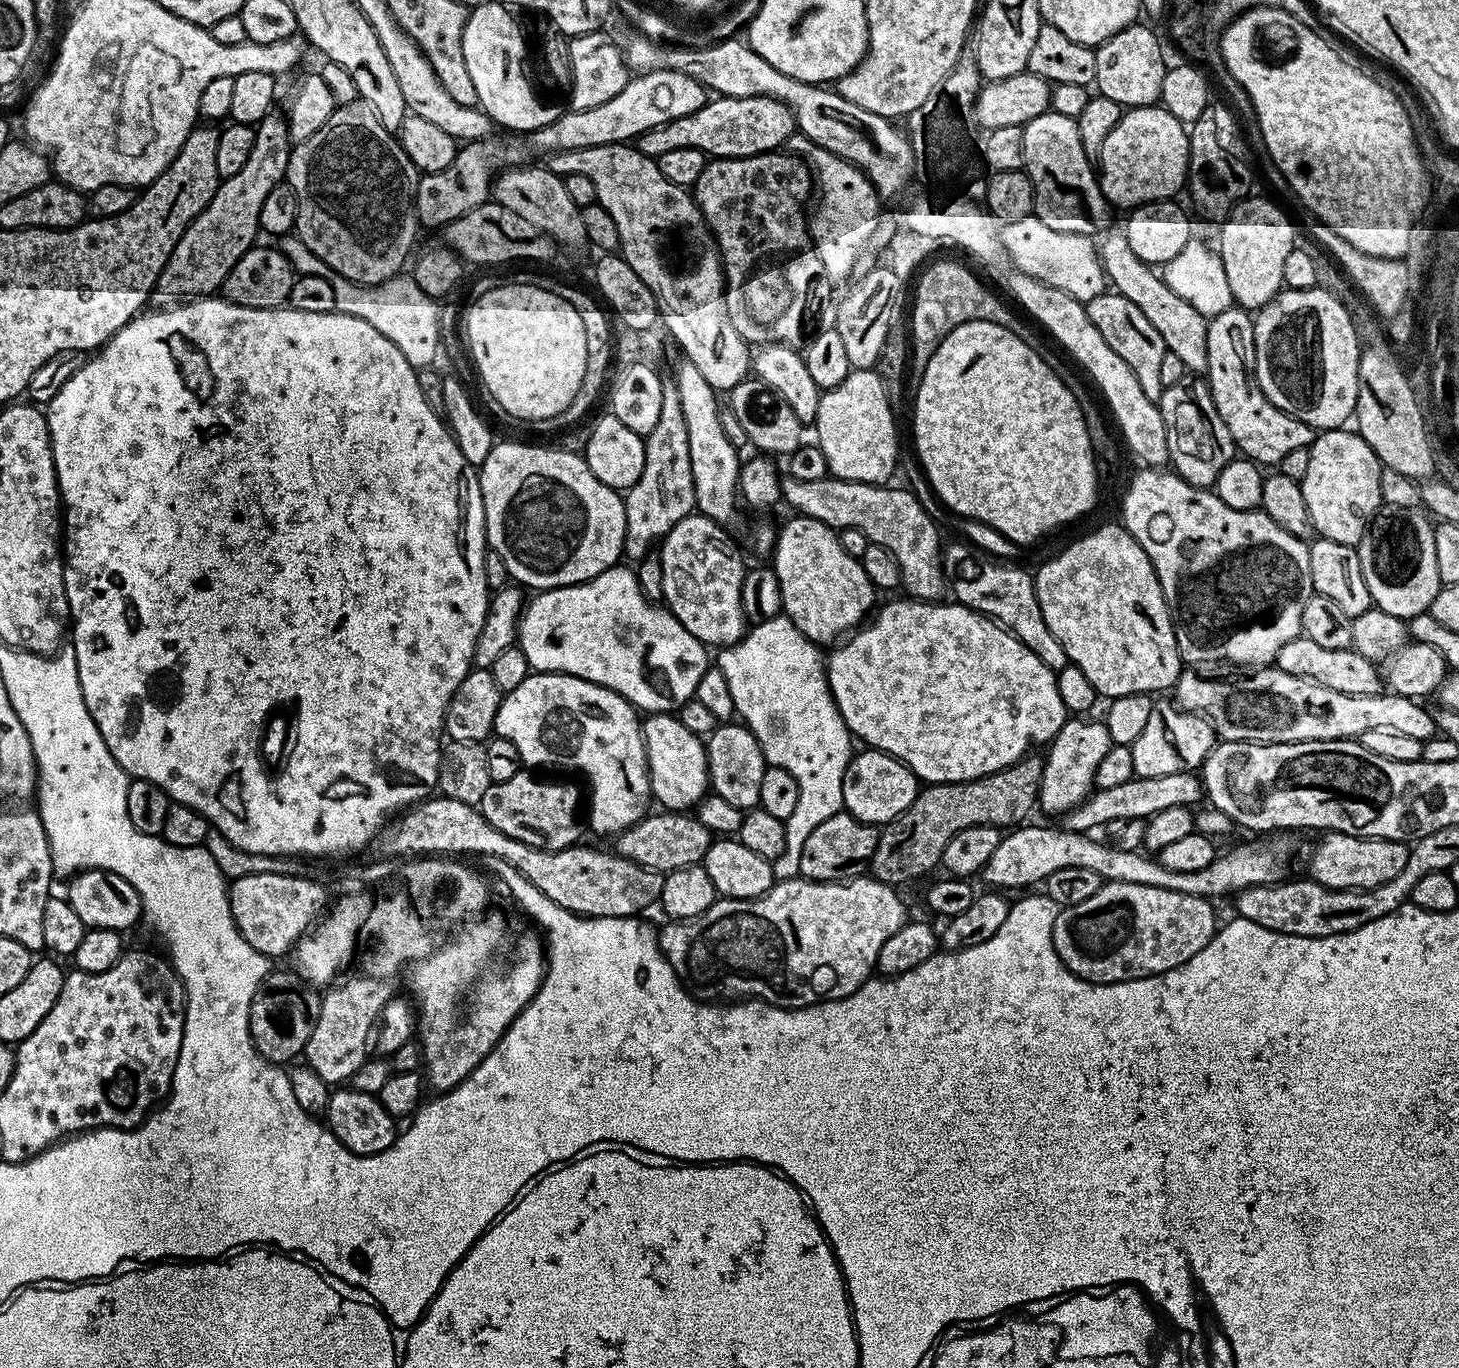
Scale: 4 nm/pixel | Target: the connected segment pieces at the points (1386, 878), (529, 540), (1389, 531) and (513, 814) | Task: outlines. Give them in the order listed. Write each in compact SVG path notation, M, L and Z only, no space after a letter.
M1328 832L1316 844L1308 868L1311 879L1334 890L1359 888L1370 890L1390 882L1406 867L1409 845L1399 840L1380 840L1376 836L1351 836L1345 832Z
M496 442L484 464L478 468L478 475L480 477L482 506L484 507L484 535L487 547L496 552L498 558L502 558L502 562L506 562L509 577L517 585L528 590L547 590L550 588L565 588L571 584L585 584L587 580L593 580L607 568L615 568L621 563L624 556L624 539L626 538L626 510L621 493L617 489L603 484L592 473L583 455L566 452L559 446L539 448L536 444L502 444L502 442Z
M1385 507L1372 517L1356 553L1362 562L1366 590L1370 590L1375 607L1405 622L1431 609L1442 587L1438 574L1438 554L1434 554L1435 533L1433 521L1415 508L1402 510Z
M521 770L514 778L506 778L506 782L492 784L486 790L479 804L480 813L494 826L494 830L502 830L506 838L514 838L518 842L526 842L526 846L534 846L543 852L557 852L577 847L581 843L580 835L586 832L586 824L580 821L580 788L576 784L563 784L560 780L539 780L536 774Z

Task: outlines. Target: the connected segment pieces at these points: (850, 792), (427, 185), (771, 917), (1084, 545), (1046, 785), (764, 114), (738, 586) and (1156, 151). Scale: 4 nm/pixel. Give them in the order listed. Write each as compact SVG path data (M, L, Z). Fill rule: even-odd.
M863 751L853 755L842 778L843 811L862 823L883 826L901 816L915 802L918 781L916 775L889 752Z
M473 140L465 143L450 162L450 166L441 172L430 172L421 175L418 194L416 195L416 218L421 225L428 228L443 229L450 222L465 216L470 210L489 203L492 196L494 171L492 160L497 160L500 166L516 166L521 163L524 148L512 140Z
M863 874L845 880L841 883L805 880L776 880L772 888L758 898L749 900L730 900L718 898L702 914L692 920L674 920L665 923L665 928L659 929L660 949L670 966L676 972L681 984L701 1002L739 1002L741 1000L763 1000L766 1004L775 1004L778 1008L809 1008L811 1004L823 1004L825 1000L845 1000L854 990L858 990L873 975L878 958L878 950L890 939L897 930L910 919L908 908L899 896L897 889L891 884L884 884L871 874Z
M1123 527L1100 528L1073 544L1068 544L1057 556L1052 556L1040 569L1035 569L1036 597L1050 626L1050 634L1062 642L1069 661L1086 678L1101 697L1115 698L1126 694L1160 694L1163 688L1171 689L1182 671L1178 642L1174 634L1172 616L1156 577L1156 568L1146 550Z
M1070 718L1062 726L1062 730L1058 730L1047 749L1038 801L1039 811L1059 817L1071 808L1077 808L1087 796L1092 795L1098 764L1111 750L1113 743L1108 728L1099 719L1088 719L1092 718Z
M716 96L702 106L702 110L694 110L694 114L686 114L686 118L678 118L666 122L649 132L643 132L634 141L639 152L653 158L666 154L666 150L693 148L702 150L708 158L739 158L741 156L761 156L764 152L775 152L787 145L788 139L797 131L796 120L791 110L773 96L751 96L750 98L734 98L733 96Z
M693 514L679 520L658 544L663 603L706 646L736 644L746 631L742 602L746 564L724 531L709 516Z
M1163 106L1130 108L1121 115L1118 126L1110 130L1098 157L1098 179L1102 194L1109 205L1121 204L1131 210L1142 204L1150 204L1175 197L1175 192L1185 187L1188 174L1189 129Z

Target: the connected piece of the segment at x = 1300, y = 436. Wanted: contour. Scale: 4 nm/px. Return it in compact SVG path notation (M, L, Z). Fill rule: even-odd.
M1233 306L1208 320L1206 358L1206 379L1214 406L1222 422L1226 422L1230 438L1247 459L1255 460L1261 466L1279 466L1286 454L1312 447L1318 435L1317 429L1274 406L1256 380L1254 320L1245 309Z

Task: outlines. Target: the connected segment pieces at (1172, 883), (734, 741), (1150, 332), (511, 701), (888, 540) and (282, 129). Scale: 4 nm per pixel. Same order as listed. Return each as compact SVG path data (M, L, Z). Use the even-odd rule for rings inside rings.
M1033 822L1025 823L1023 826L1017 826L1007 834L1001 835L1000 841L998 842L998 847L994 850L994 854L990 854L990 862L986 862L986 866L984 867L984 871L982 873L982 879L985 880L988 884L993 884L991 886L996 890L1005 890L1004 888L1026 888L1022 890L1028 890L1031 884L1040 884L1043 885L1050 878L1050 874L1055 874L1058 870L1066 870L1070 866L1079 866L1084 868L1085 870L1094 870L1094 874L1098 874L1100 876L1101 881L1107 882L1113 880L1114 882L1138 882L1140 886L1158 886L1164 890L1178 890L1182 894L1194 894L1195 896L1203 896L1205 898L1217 898L1216 896L1228 896L1231 897L1233 894L1237 892L1241 892L1242 890L1246 890L1247 888L1253 888L1254 886L1258 886L1259 884L1274 884L1277 883L1285 875L1284 867L1288 864L1288 855L1292 852L1292 844L1288 840L1276 840L1280 838L1268 838L1265 844L1240 844L1237 848L1232 848L1228 853L1217 855L1216 859L1212 864L1205 866L1202 870L1191 871L1190 873L1179 873L1175 870L1167 869L1166 866L1160 864L1159 859L1153 858L1151 855L1145 854L1143 851L1139 852L1131 852L1130 850L1118 850L1111 843L1108 844L1099 844L1096 840L1091 840L1093 837L1091 835L1082 833L1082 832L1071 832L1066 827L1057 826L1057 828L1047 828L1044 824L1032 824Z
M724 722L708 735L706 747L711 791L726 802L730 802L730 806L735 808L751 810L757 807L762 794L762 778L766 761L756 735L749 728L745 728L743 723Z
M1105 290L1101 296L1095 296L1093 300L1087 301L1086 307L1090 322L1098 326L1098 334L1102 334L1110 349L1130 366L1146 397L1155 402L1159 401L1160 393L1164 391L1161 367L1166 351L1162 334L1154 330L1154 326L1146 319L1146 314L1142 314L1142 310L1134 306L1134 302L1130 302L1115 290Z
M536 672L528 675L522 686L503 693L494 732L496 736L514 742L518 754L522 754L522 762L529 769L536 770L539 764L557 764L560 768L580 767L592 783L590 828L598 835L615 838L649 815L648 800L650 804L653 795L642 720L637 709L617 692L564 672Z
M791 478L785 479L782 484L782 500L789 504L793 513L809 516L815 520L821 520L833 530L841 528L853 528L862 530L870 544L877 544L890 554L898 562L900 582L909 597L925 602L936 602L946 592L946 573L942 563L942 543L940 544L940 532L932 521L932 516L920 505L920 500L912 492L904 488L892 488L883 484L863 484L862 482L850 482L849 480L837 480L825 478L818 482L798 482Z
M270 114L255 125L252 149L242 170L221 179L206 210L192 220L175 244L150 297L155 307L167 307L179 300L202 298L215 293L237 264L238 258L253 247L254 238L260 232L262 202L266 202L270 190L285 183L288 159L294 147L288 134L287 119L283 115L276 115Z

